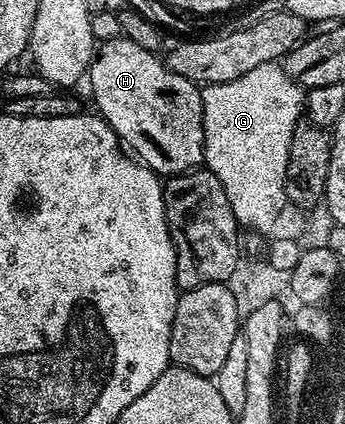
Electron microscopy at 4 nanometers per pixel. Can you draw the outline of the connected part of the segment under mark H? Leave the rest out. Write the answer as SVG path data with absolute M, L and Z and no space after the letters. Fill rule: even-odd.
M125 36L101 43L100 49L94 55L94 61L90 64L89 82L90 90L94 93L94 102L98 105L97 113L118 133L119 139L155 174L159 176L184 174L188 170L195 169L203 161L202 91L192 80L169 70L165 61L155 51L146 50Z

